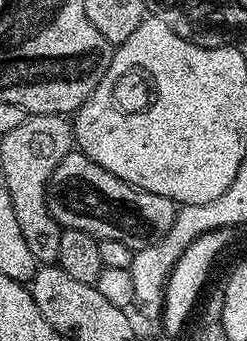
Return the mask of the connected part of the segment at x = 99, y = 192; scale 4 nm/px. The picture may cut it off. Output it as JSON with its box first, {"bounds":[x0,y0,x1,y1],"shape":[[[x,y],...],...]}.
{"bounds":[47,150,179,250],"shape":[[[76,150],[68,152],[63,162],[55,166],[49,179],[47,206],[62,229],[83,230],[98,240],[123,242],[123,246],[134,250],[164,238],[179,209],[172,200],[163,198],[163,194],[144,192],[115,178],[115,174]]]}

